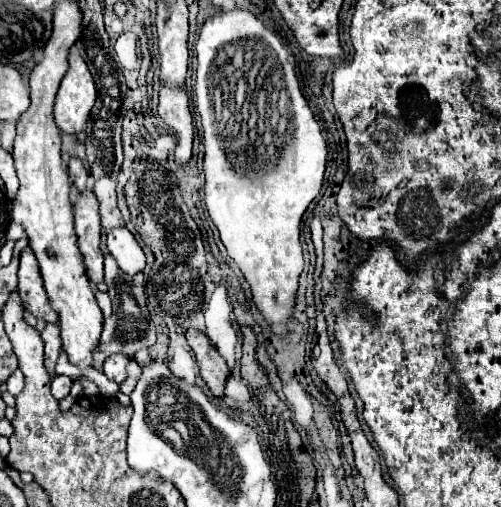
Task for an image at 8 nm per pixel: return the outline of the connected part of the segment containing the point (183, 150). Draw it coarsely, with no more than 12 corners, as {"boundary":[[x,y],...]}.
{"boundary":[[184,88],[160,90],[158,114],[176,134],[176,162],[192,156],[192,114]]}

